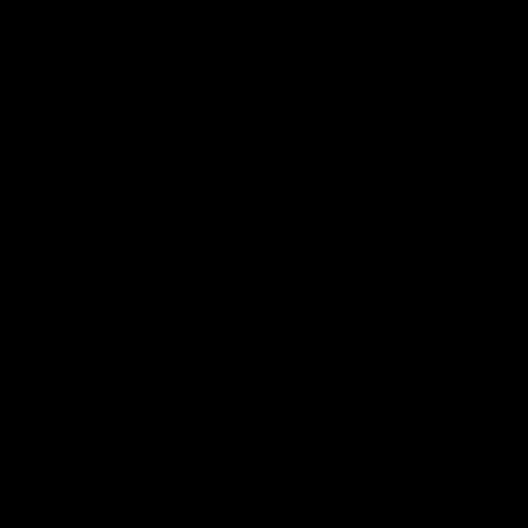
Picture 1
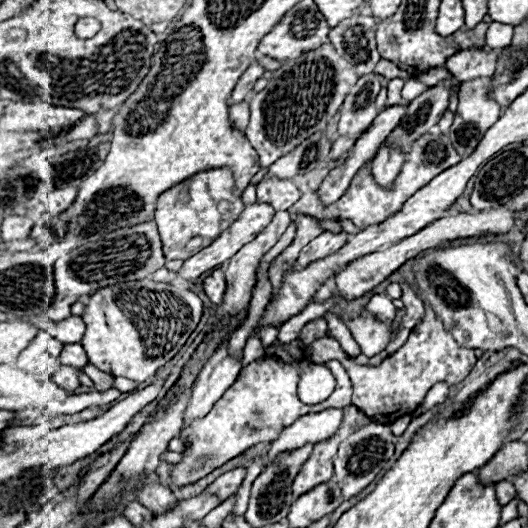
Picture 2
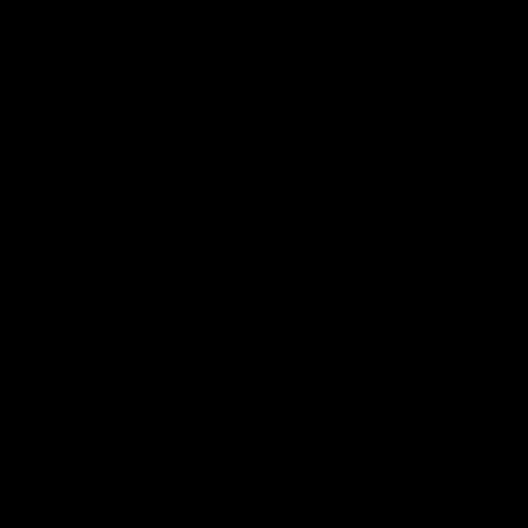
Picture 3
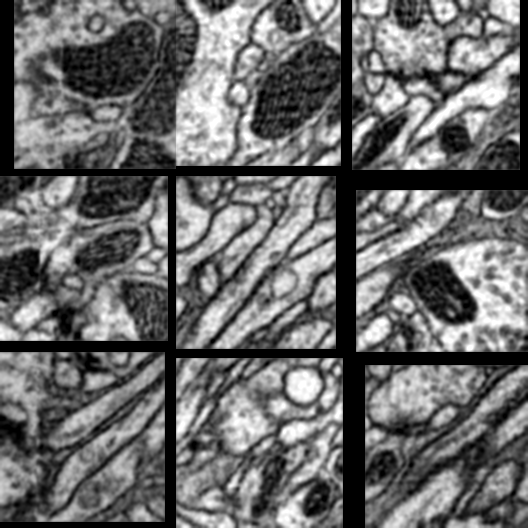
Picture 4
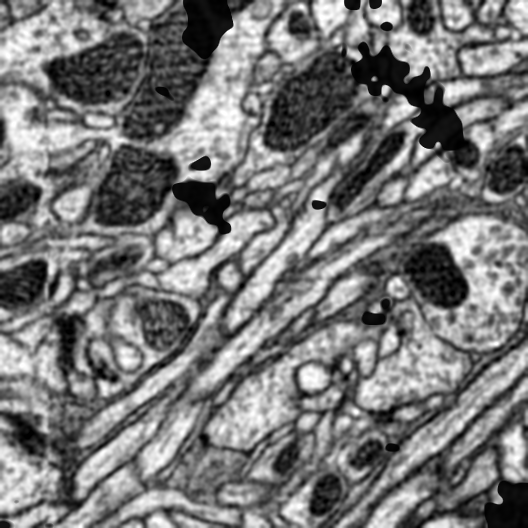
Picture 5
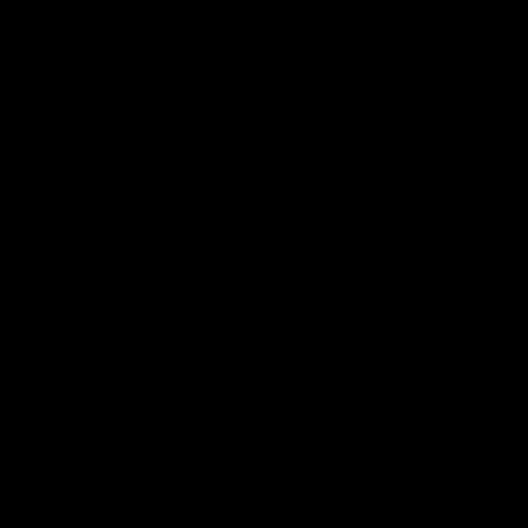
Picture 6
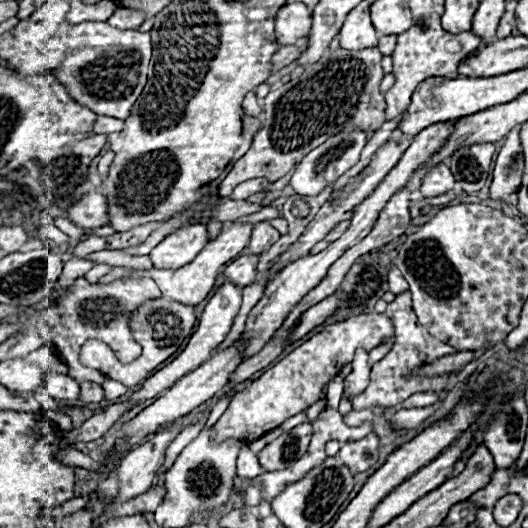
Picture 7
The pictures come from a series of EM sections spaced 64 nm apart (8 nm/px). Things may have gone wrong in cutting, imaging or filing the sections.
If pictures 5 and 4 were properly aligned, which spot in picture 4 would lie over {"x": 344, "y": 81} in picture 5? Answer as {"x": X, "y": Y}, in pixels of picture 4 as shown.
{"x": 333, "y": 71}

